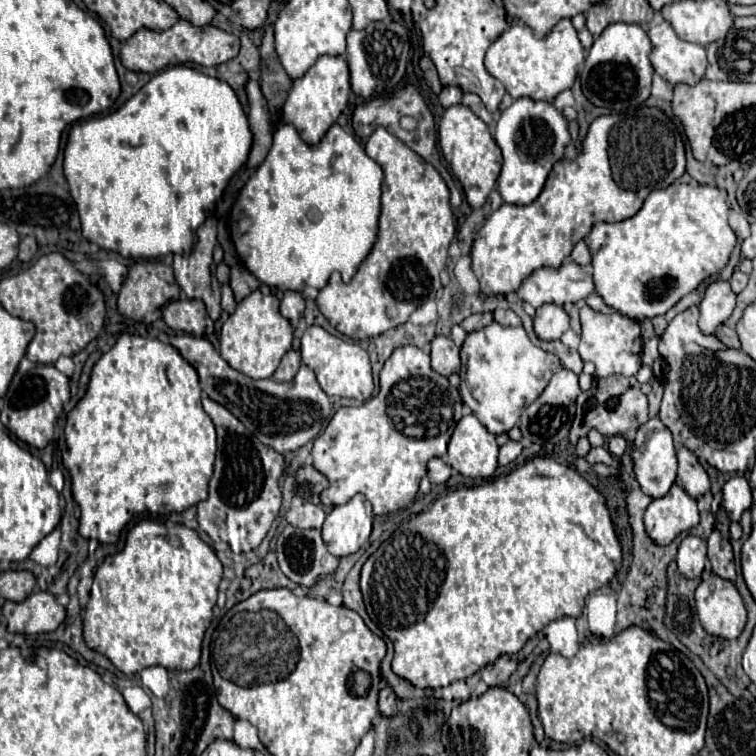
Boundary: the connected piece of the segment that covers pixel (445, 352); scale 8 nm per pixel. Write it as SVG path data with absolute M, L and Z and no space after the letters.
M439 335L431 341L431 367L443 377L459 373L461 369L459 347L449 337Z

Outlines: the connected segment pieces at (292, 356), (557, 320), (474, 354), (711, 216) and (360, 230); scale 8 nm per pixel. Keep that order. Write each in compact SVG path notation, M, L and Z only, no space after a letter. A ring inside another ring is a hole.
M289 351L283 359L281 359L281 365L279 365L279 369L273 373L273 379L275 381L291 381L293 377L295 377L295 373L299 371L299 367L301 367L301 357L299 357L299 353L297 351Z
M543 305L533 317L533 327L541 341L557 341L569 329L569 315L559 305Z
M491 323L479 331L467 335L463 343L463 355L467 355L467 373L465 383L469 385L473 397L481 403L481 407L489 409L499 423L491 433L507 433L511 427L519 423L523 407L533 403L543 389L547 387L553 371L561 369L559 359L553 353L547 353L533 345L523 327L501 327L499 323Z
M675 181L665 189L651 191L633 217L619 223L595 223L587 243L593 257L595 291L621 315L643 321L647 317L663 315L681 297L695 291L703 279L717 275L727 265L737 237L729 225L729 205L723 189L713 185L683 185Z
M337 123L315 147L307 145L293 125L281 125L273 137L269 155L233 203L236 211L232 212L231 238L239 259L261 283L279 291L303 291L307 285L323 289L333 271L339 271L343 281L351 281L367 253L371 253L371 245L375 245L381 213L381 183L381 167L365 153L354 134Z

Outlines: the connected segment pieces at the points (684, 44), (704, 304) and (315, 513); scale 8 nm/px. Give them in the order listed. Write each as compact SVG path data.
M667 21L651 27L647 35L653 45L649 57L651 65L655 73L659 73L665 81L669 81L671 85L697 85L705 77L705 47L679 39L675 29Z
M715 281L707 287L707 293L699 305L699 329L701 333L715 335L717 327L721 327L735 309L735 293L731 291L727 281Z
M303 503L303 505L295 505L287 511L287 521L295 527L301 529L323 529L323 521L327 519L327 511L323 509L323 505L313 505L313 503Z

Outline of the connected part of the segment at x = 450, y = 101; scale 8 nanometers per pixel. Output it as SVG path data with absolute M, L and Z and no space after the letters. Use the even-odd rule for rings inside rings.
M445 87L439 93L439 103L443 105L443 109L449 109L451 105L459 105L461 103L461 89L459 87Z

